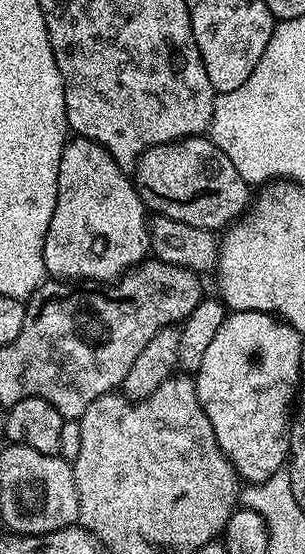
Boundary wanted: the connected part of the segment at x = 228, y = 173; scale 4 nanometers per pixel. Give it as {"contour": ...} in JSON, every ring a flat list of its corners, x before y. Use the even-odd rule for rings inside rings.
{"contour":[[202,135,148,149,134,164,132,178,138,195,154,215,172,217,184,221,184,225,215,233,243,218,252,202,251,184,236,173,236,165,214,146,213,138]]}

